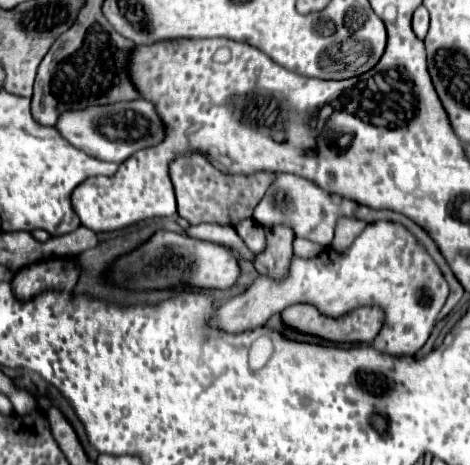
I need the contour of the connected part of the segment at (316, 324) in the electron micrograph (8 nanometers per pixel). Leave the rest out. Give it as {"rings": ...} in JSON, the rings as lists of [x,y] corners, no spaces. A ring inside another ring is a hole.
{"rings":[[[298,304],[296,308],[288,308],[282,312],[282,322],[284,326],[300,332],[300,334],[310,334],[310,336],[318,336],[322,340],[328,342],[336,342],[336,344],[346,344],[346,342],[360,342],[360,344],[368,344],[374,340],[374,336],[380,332],[382,326],[382,310],[380,308],[358,308],[346,316],[340,316],[336,320],[322,316],[314,306],[306,306],[306,304]]]}

